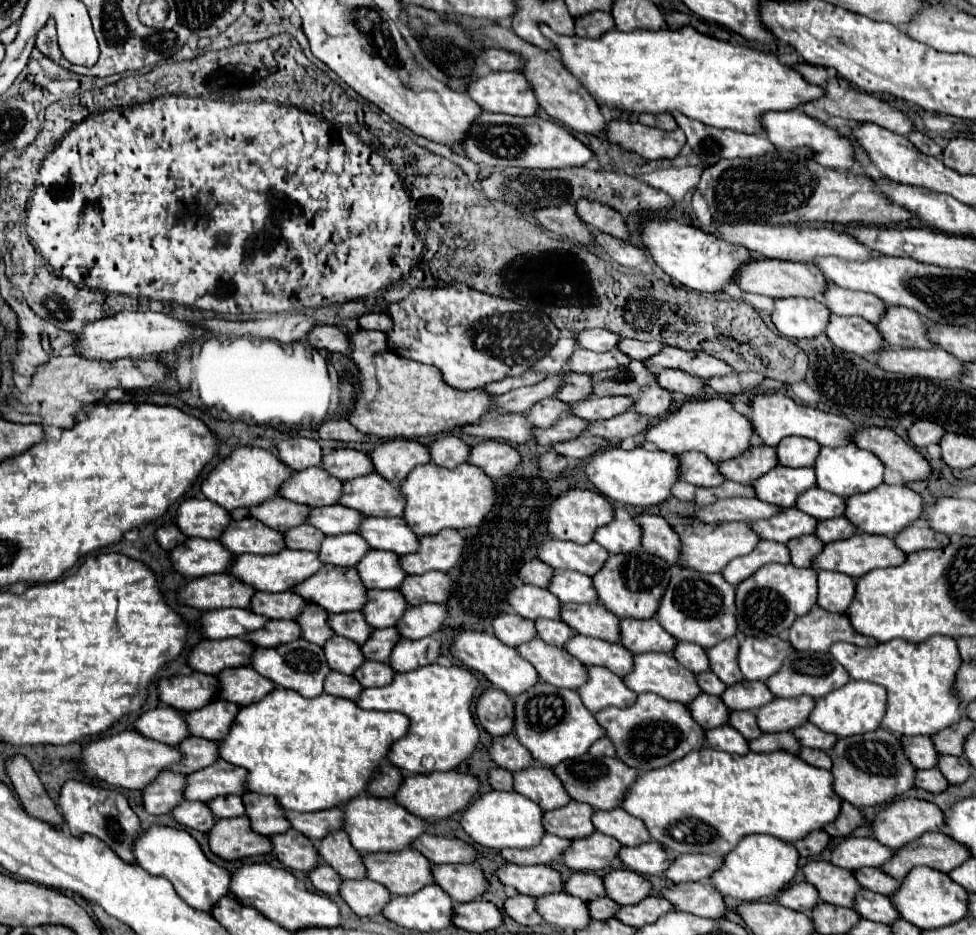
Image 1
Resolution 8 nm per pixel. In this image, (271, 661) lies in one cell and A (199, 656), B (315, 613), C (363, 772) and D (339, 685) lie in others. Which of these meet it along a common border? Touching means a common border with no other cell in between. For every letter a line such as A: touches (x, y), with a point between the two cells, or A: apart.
A: touches (252, 655)
B: touches (313, 642)
C: touches (299, 692)
D: touches (325, 680)

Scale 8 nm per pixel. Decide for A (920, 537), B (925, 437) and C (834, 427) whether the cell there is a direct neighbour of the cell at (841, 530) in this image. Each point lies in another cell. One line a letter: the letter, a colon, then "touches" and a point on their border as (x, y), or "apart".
A: apart
B: apart
C: apart

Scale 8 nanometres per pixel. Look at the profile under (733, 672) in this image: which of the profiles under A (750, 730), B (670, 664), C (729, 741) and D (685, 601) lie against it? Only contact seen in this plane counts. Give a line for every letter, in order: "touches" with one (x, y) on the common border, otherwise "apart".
A: apart
B: apart
C: apart
D: touches (722, 640)

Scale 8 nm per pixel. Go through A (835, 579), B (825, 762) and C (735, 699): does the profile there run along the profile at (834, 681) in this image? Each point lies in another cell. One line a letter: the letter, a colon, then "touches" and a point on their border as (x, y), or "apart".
A: apart
B: apart
C: touches (770, 689)

